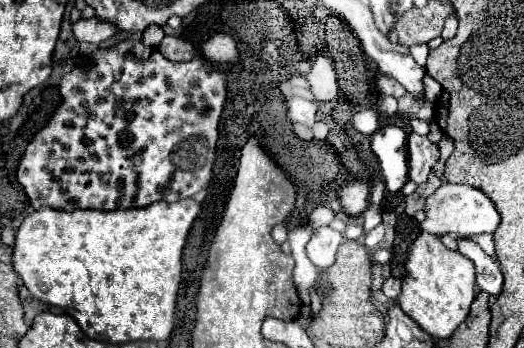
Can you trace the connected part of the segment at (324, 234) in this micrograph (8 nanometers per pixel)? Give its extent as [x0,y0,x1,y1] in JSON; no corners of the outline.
[307,226,343,270]

